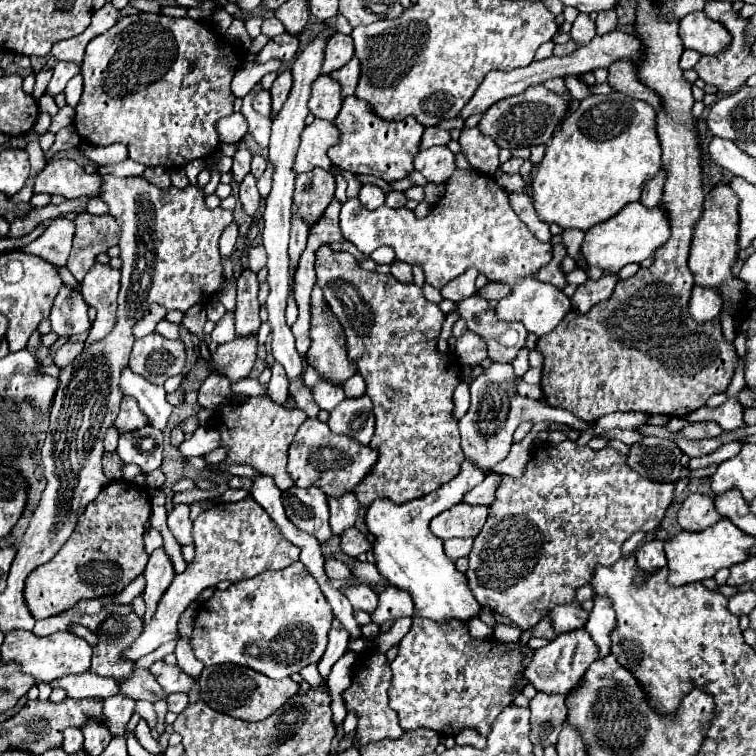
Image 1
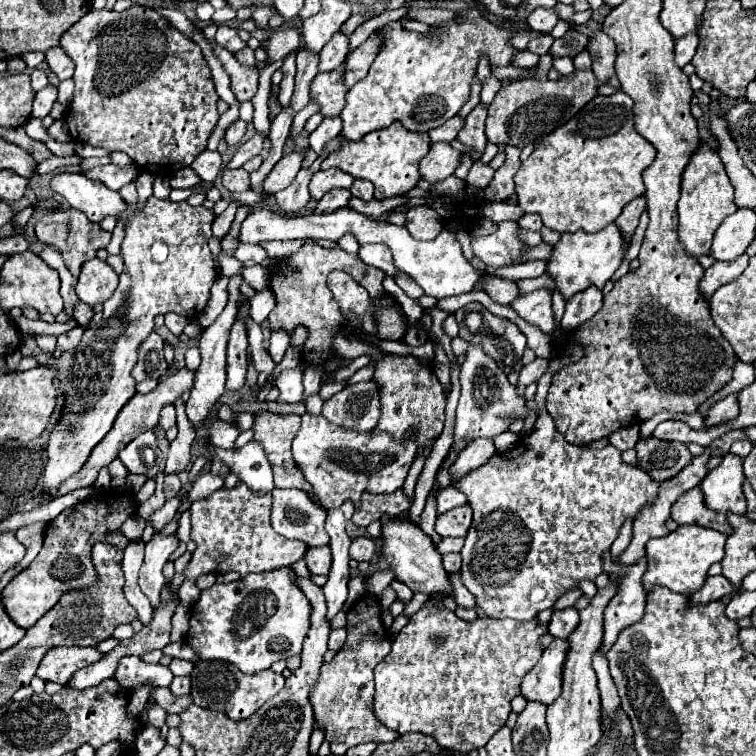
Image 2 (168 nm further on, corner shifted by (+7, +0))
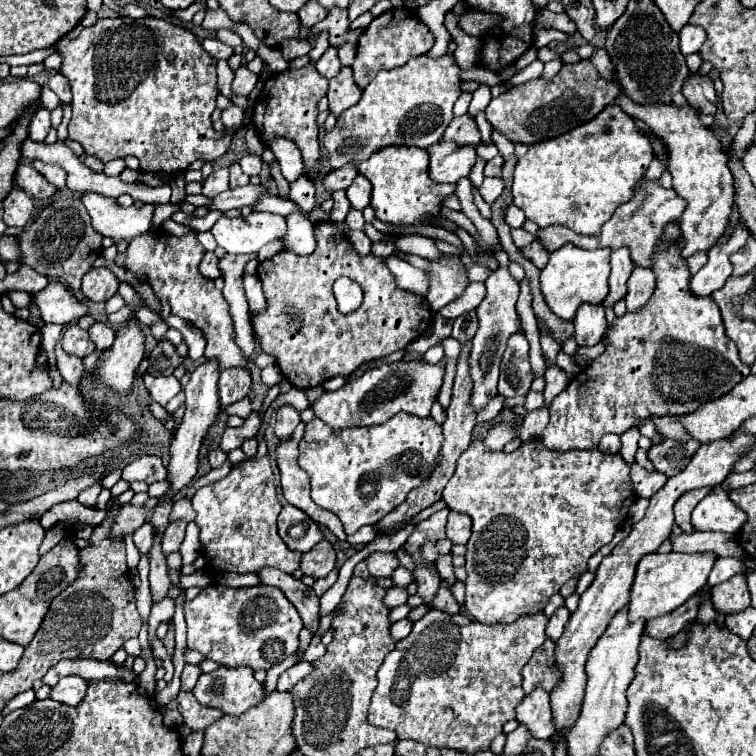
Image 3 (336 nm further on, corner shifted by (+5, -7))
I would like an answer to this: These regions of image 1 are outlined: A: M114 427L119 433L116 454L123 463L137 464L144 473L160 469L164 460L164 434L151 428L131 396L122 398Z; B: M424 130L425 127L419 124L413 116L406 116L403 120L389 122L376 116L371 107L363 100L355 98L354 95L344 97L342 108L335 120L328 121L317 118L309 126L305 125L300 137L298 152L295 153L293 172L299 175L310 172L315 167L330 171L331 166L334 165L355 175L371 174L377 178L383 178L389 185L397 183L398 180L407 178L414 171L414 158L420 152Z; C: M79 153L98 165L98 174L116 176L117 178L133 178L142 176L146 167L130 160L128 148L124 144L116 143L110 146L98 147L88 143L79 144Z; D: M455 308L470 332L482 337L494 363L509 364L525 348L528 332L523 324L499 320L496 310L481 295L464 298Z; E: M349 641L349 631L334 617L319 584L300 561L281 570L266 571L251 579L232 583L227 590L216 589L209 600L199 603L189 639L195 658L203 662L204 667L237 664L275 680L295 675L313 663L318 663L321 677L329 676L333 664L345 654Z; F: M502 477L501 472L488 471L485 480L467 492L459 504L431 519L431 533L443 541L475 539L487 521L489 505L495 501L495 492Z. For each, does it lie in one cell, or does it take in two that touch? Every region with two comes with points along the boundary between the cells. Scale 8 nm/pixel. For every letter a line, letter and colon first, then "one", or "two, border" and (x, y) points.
A: two, border (148, 424), (134, 430), (125, 431), (119, 435)
B: two, border (332, 120), (332, 123), (338, 129), (337, 142), (326, 152), (332, 164)
C: two, border (128, 157), (116, 163), (99, 166)
D: one
E: two, border (334, 617), (327, 632), (326, 647), (318, 663)
F: two, border (461, 501), (486, 505), (488, 507)

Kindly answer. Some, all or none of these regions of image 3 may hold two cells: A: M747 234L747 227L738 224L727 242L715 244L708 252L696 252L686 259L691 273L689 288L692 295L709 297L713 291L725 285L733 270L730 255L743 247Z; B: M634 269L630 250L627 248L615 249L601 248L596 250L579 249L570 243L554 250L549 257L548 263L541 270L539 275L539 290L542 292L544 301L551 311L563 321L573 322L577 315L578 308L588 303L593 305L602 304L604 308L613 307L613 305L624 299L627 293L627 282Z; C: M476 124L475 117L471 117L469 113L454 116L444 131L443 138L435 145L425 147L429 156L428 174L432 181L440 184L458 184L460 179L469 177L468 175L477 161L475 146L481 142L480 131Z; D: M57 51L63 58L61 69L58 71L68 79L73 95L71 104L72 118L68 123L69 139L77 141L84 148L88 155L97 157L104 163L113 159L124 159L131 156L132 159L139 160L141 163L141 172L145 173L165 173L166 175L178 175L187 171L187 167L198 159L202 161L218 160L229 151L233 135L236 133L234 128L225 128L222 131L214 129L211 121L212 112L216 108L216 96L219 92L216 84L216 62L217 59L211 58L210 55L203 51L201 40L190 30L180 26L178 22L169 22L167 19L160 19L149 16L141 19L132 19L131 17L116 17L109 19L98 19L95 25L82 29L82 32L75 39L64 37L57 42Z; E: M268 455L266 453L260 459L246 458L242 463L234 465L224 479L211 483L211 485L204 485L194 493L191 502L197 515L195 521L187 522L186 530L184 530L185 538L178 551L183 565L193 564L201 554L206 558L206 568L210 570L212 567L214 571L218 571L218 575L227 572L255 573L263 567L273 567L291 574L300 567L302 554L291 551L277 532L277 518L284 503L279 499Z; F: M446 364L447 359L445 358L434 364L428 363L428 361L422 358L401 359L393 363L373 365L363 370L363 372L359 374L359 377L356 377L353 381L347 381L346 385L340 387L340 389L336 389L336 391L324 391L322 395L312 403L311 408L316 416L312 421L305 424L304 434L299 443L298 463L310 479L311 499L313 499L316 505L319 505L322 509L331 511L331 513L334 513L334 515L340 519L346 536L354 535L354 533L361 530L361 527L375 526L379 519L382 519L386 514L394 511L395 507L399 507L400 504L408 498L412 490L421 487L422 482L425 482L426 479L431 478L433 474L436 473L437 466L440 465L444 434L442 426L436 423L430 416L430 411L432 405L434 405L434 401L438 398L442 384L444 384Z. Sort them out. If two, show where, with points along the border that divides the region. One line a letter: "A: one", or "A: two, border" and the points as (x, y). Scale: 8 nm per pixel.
A: two, border (707, 252), (708, 258), (706, 262), (691, 276)
B: two, border (612, 251), (609, 257), (608, 289), (601, 303)
C: two, border (443, 138), (452, 139), (461, 144), (469, 143), (474, 146)
D: one
E: two, border (195, 521), (194, 523), (199, 528), (198, 540), (201, 553)
F: two, border (429, 416), (418, 417), (401, 411), (379, 424), (337, 429), (315, 417)

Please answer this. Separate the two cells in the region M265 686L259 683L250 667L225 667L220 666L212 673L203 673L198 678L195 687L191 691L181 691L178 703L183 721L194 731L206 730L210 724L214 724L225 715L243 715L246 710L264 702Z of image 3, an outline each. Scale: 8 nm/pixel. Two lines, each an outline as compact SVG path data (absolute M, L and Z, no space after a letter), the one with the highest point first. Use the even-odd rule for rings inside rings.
M220 666L212 673L203 673L198 678L195 687L192 689L194 698L206 707L215 707L223 711L225 715L243 715L246 710L264 702L265 686L259 683L250 667L225 667Z
M181 691L178 702L178 711L184 717L184 723L194 731L206 730L225 714L218 708L202 706L191 691Z

